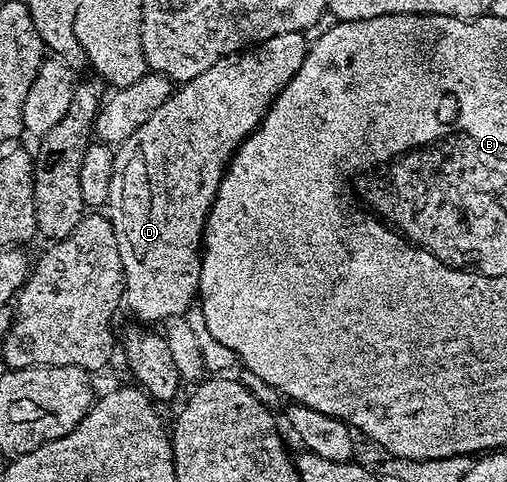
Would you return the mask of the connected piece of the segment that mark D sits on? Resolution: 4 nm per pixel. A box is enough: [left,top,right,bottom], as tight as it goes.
[106,32,310,322]

